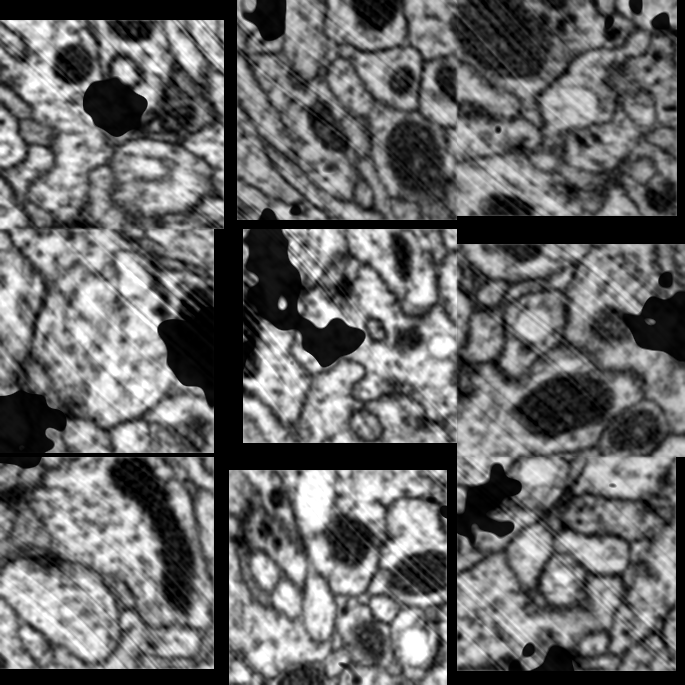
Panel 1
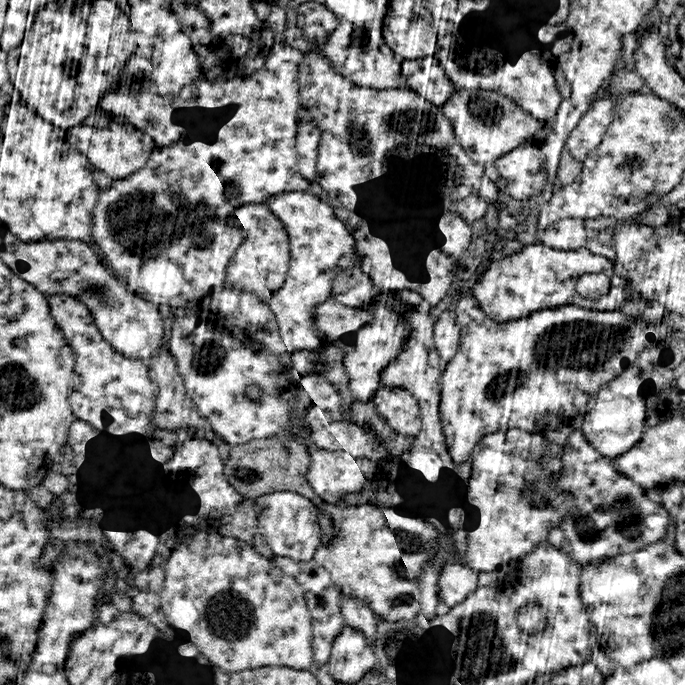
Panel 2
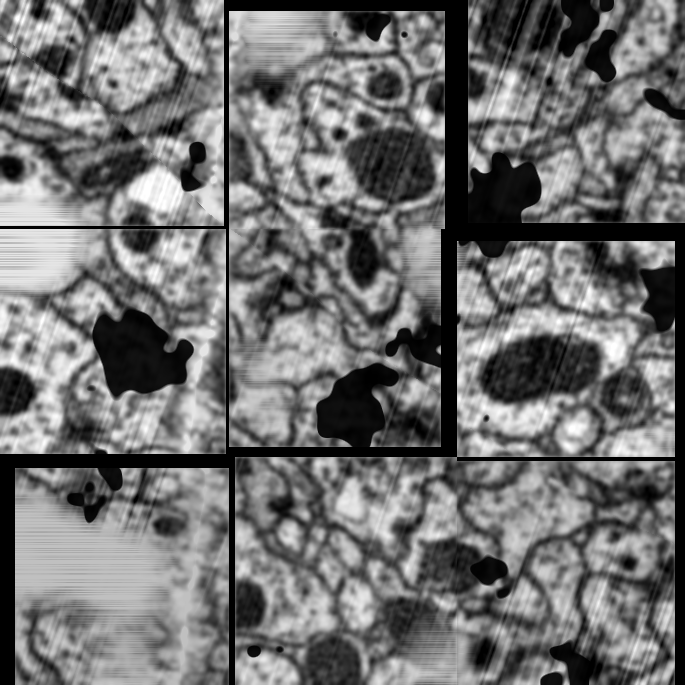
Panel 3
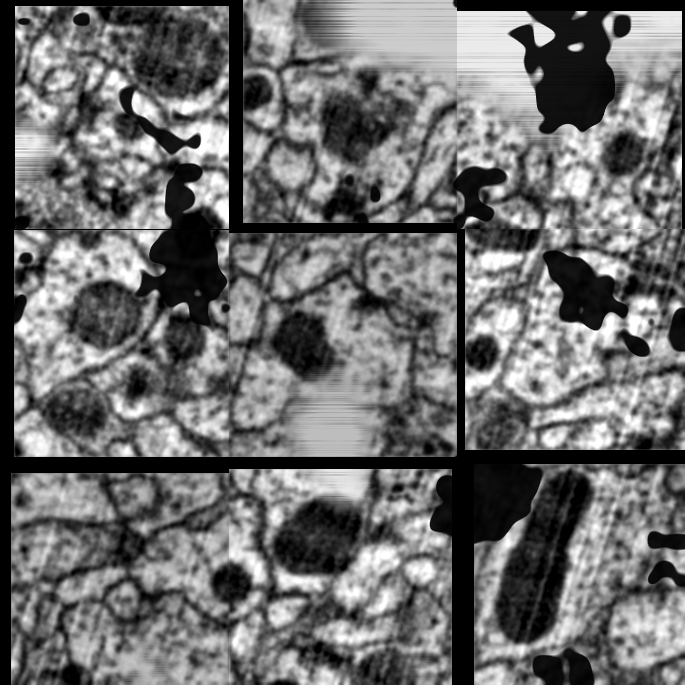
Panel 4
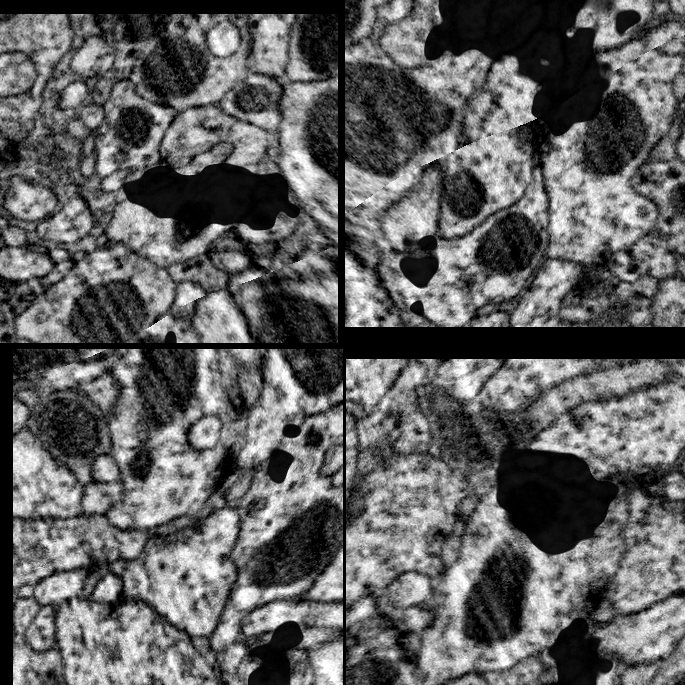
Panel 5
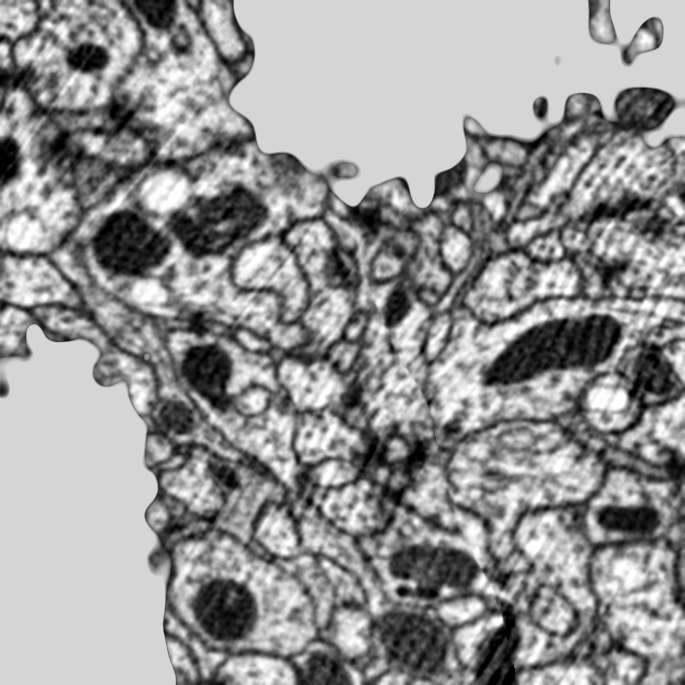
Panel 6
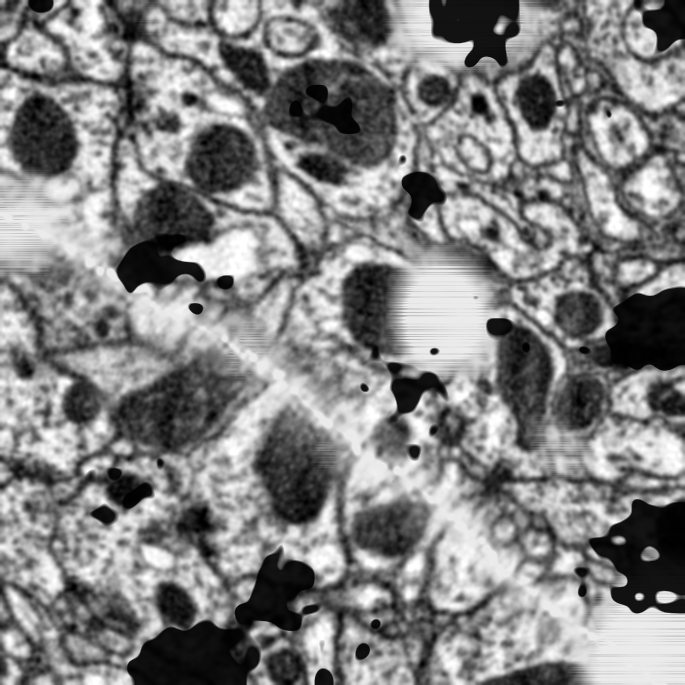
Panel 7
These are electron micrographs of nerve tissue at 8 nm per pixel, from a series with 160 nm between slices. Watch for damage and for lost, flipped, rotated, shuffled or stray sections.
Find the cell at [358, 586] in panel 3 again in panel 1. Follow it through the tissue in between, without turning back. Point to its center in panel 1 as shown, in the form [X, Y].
[319, 611]

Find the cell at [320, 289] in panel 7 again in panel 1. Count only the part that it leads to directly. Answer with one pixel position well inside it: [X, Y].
[418, 361]

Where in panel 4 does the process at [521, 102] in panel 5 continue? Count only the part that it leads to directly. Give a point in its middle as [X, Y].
[485, 143]

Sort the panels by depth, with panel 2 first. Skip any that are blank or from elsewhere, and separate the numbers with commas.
2, 6, 3, 1, 4, 5, 7

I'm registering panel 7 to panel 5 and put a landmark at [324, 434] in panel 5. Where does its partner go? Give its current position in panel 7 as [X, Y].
[374, 393]

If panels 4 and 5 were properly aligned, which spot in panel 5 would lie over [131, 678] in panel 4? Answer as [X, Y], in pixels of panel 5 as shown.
[100, 673]

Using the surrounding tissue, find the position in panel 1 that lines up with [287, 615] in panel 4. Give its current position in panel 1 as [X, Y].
[370, 615]

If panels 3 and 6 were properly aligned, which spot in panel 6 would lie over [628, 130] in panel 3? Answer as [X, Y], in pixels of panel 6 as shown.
[613, 163]

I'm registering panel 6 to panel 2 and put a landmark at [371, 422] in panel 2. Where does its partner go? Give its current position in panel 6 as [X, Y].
[365, 450]

